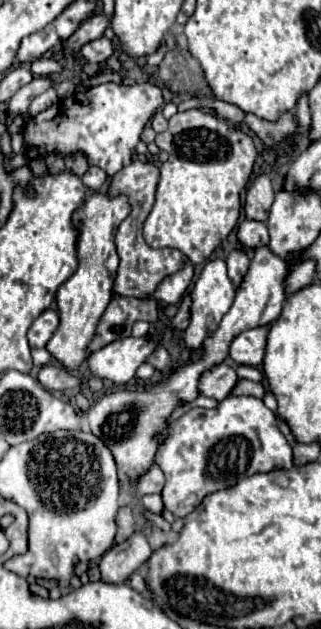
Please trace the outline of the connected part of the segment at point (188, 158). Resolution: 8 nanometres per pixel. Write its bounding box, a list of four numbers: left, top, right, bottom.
[144,108,256,264]

